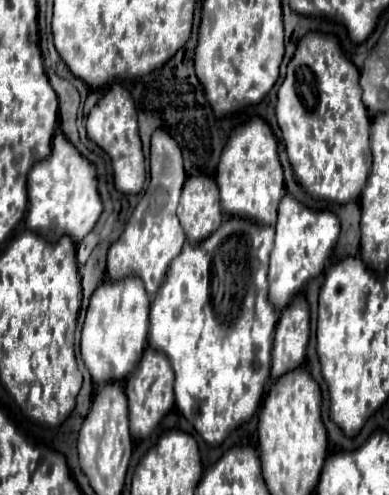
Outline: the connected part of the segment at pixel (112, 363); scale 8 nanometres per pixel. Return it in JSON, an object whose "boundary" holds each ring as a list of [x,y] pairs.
{"boundary":[[[133,273],[119,281],[107,279],[93,291],[81,333],[81,355],[95,383],[125,381],[131,375],[147,345],[149,305],[143,281]]]}

